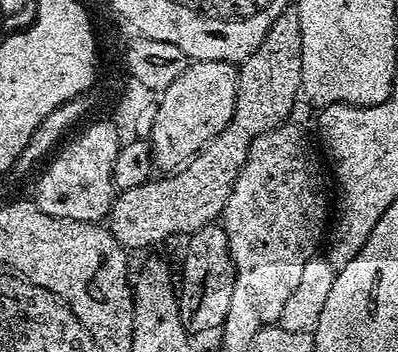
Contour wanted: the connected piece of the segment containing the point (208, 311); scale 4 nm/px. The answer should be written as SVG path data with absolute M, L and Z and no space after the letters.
M214 222L190 233L185 243L187 244L181 272L179 268L179 295L177 297L181 320L190 333L216 333L227 318L227 310L231 307L231 290L235 290L235 266L231 262L231 250L227 246L227 234L220 223Z

